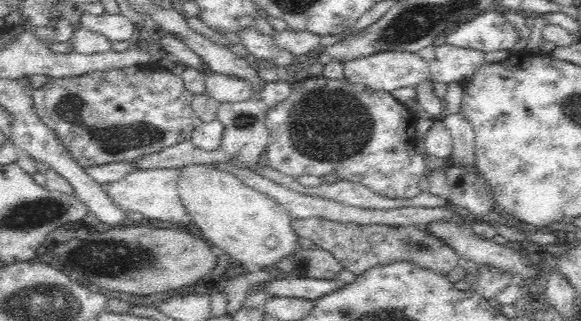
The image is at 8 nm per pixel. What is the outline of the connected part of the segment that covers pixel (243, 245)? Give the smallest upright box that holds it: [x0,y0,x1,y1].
[177,164,299,270]

